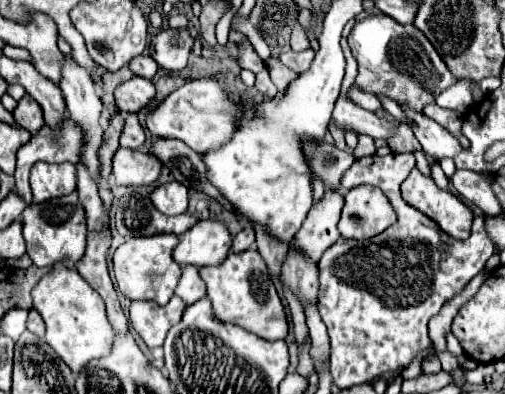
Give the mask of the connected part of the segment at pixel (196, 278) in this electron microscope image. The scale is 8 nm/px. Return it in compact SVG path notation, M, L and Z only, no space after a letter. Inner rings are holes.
M184 266L182 268L182 278L180 278L174 294L180 296L186 306L198 302L206 294L206 286L204 286L196 266Z

